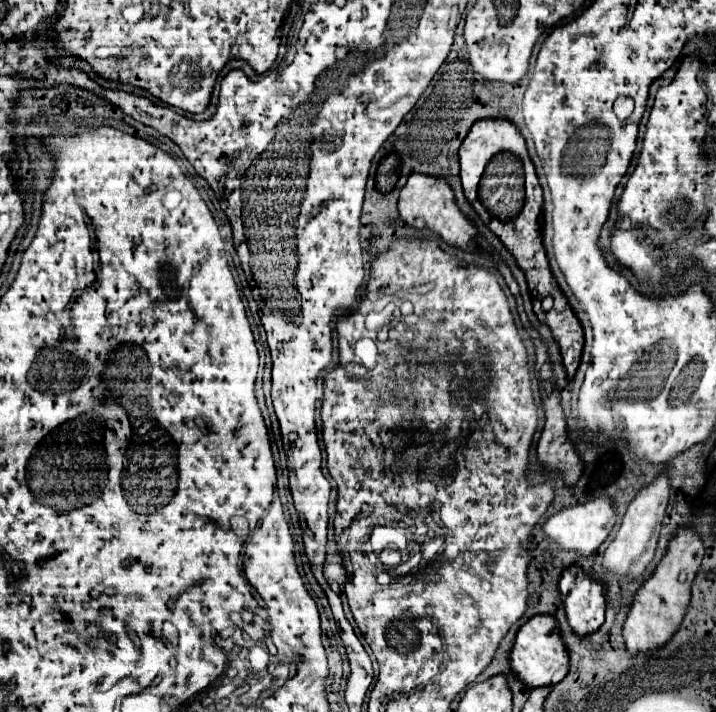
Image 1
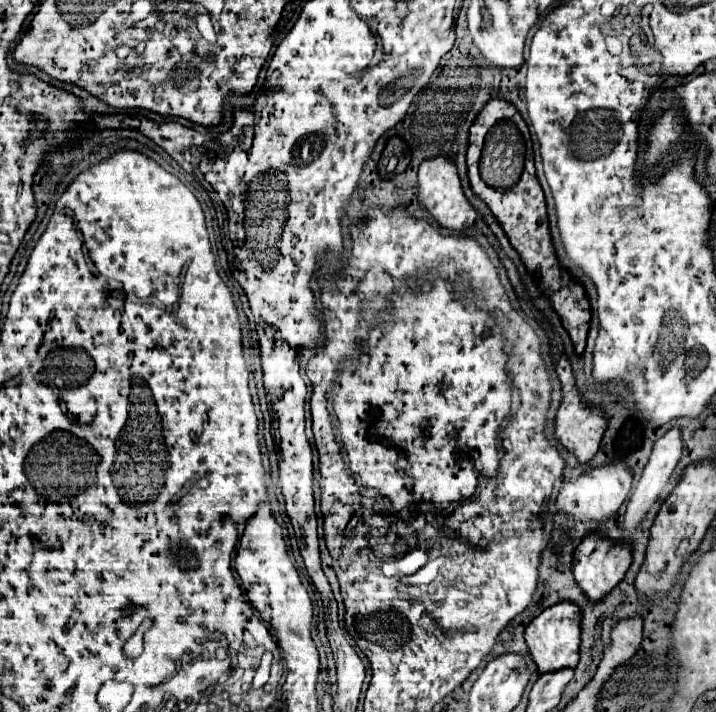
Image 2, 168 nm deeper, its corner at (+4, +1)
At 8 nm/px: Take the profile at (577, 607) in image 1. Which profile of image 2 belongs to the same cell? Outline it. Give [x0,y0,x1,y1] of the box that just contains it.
[572,531,632,601]

